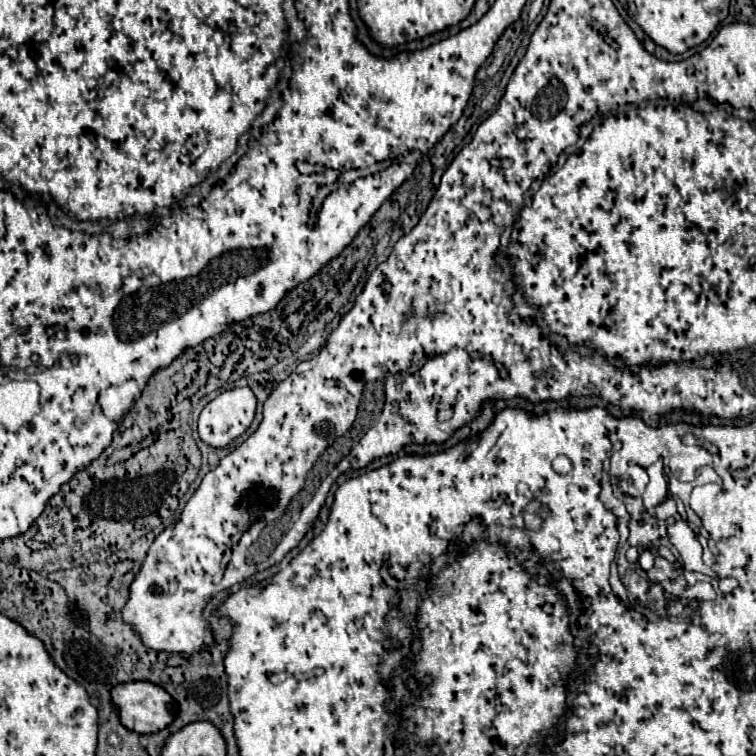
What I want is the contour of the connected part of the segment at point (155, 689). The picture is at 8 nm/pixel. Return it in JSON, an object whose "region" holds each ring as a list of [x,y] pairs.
{"region":[[[152,682],[118,684],[110,690],[110,696],[118,708],[120,724],[136,734],[158,732],[174,718],[174,702],[170,694]]]}

